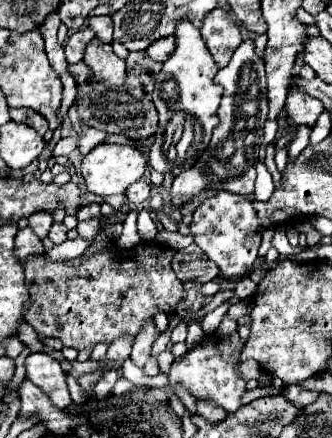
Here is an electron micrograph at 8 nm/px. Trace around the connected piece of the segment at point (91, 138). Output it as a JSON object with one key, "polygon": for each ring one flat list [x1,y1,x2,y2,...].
{"polygon":[[79,94,75,96,73,106,69,108,69,120,71,120,75,132,79,134,79,152,85,156,85,154,89,154,95,146,99,146,107,134,105,134,103,130,89,128,89,126,79,118,79,114,77,114,77,100,79,100]]}

